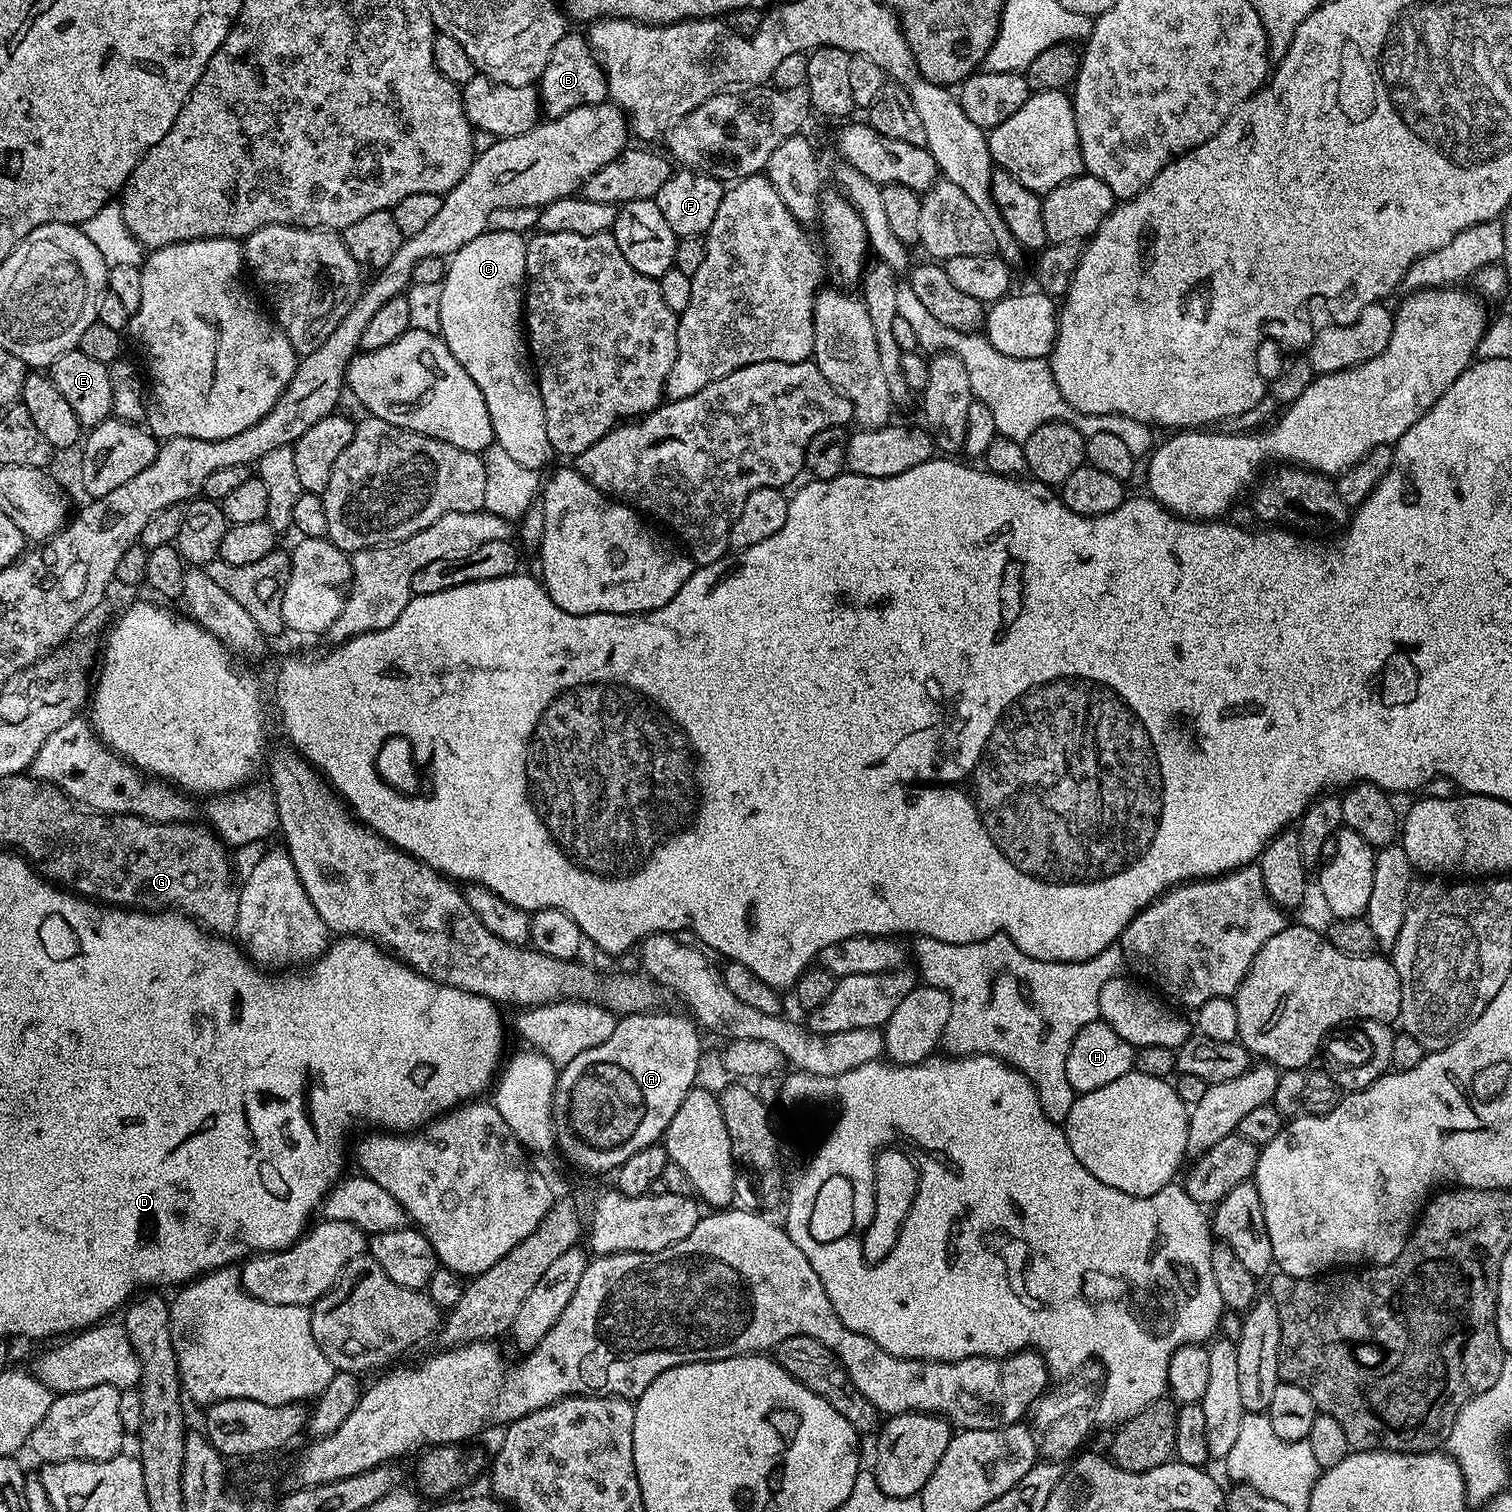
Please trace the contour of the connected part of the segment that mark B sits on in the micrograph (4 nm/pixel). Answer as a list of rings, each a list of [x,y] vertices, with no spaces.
[[[568,30],[562,38],[558,38],[554,50],[550,50],[546,70],[542,70],[540,75],[538,91],[543,115],[548,118],[566,114],[578,106],[603,104],[608,100],[608,79],[588,44],[587,35],[580,33],[579,36],[578,33]]]

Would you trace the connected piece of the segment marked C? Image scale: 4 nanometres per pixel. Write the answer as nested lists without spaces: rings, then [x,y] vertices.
[[[487,231],[478,238],[474,238],[474,242],[466,242],[466,246],[462,246],[462,250],[458,250],[447,261],[444,270],[444,283],[440,285],[440,289],[442,290],[442,326],[439,335],[442,337],[444,345],[450,350],[450,354],[454,354],[454,358],[458,358],[458,362],[462,362],[466,374],[470,374],[470,378],[474,378],[478,390],[482,390],[482,398],[486,398],[486,410],[490,410],[490,422],[494,426],[495,443],[500,444],[502,450],[506,450],[506,454],[510,454],[510,458],[514,458],[521,466],[537,470],[543,469],[543,464],[547,462],[548,456],[553,455],[553,450],[550,446],[550,438],[546,438],[546,414],[540,397],[540,386],[536,383],[536,377],[530,367],[530,349],[526,343],[526,328],[522,323],[526,295],[525,237],[518,233]]]

